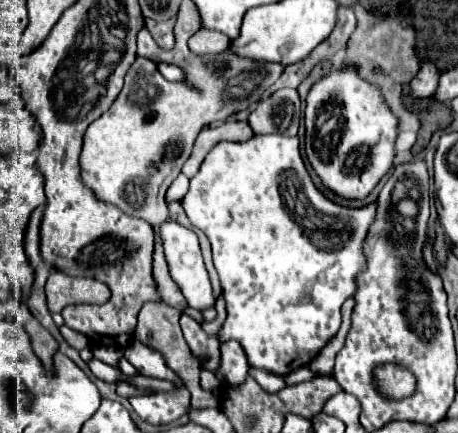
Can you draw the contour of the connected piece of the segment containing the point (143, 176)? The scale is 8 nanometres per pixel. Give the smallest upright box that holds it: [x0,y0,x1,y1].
[81,49,285,225]

